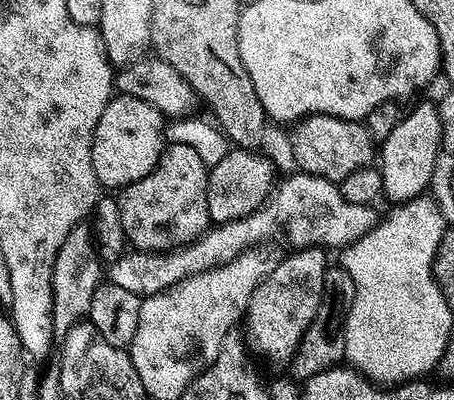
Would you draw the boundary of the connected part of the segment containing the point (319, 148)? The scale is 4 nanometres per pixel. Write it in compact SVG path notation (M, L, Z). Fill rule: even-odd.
M311 113L303 117L293 126L290 133L290 145L294 148L294 161L303 173L311 173L317 177L323 177L329 181L340 183L352 175L352 171L360 171L371 164L376 157L376 139L366 129L362 121L349 121L343 117L333 117L327 113Z

